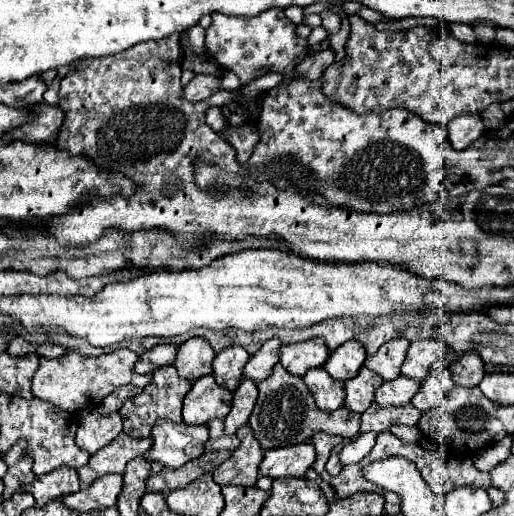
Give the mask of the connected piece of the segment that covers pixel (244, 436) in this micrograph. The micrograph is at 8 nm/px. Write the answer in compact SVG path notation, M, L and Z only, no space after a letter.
M246 424L238 432L240 446L238 450L220 464L214 472L214 480L220 486L254 486L258 480L258 464L264 458L264 450L254 438L252 428Z

